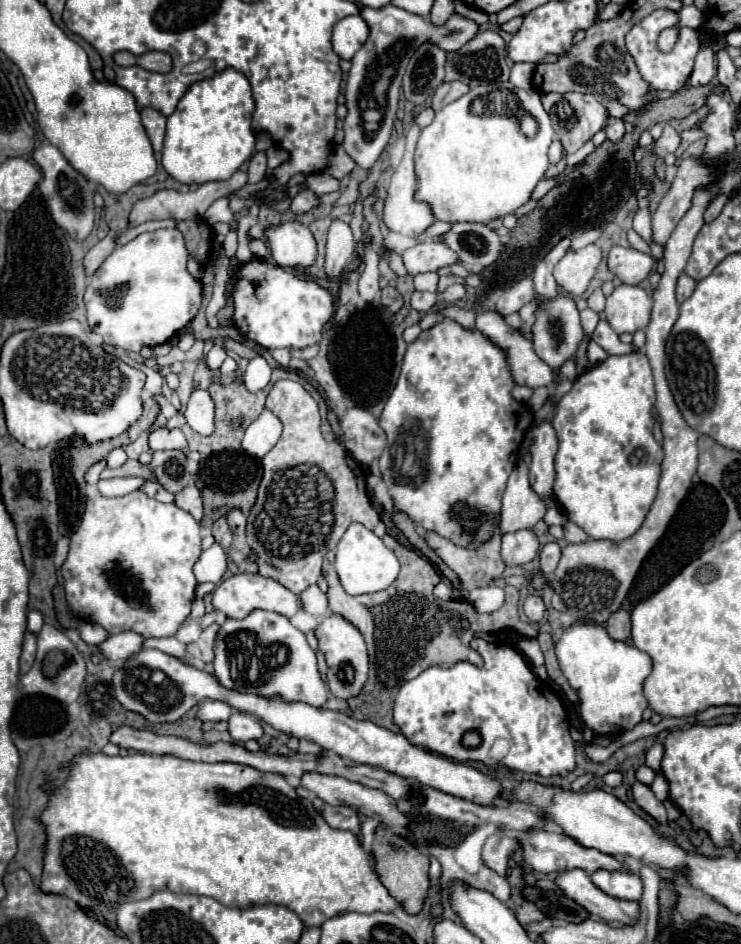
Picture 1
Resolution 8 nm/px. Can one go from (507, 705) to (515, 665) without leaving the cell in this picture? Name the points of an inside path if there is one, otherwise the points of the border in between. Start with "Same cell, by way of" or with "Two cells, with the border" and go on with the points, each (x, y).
Same cell, by way of (513, 706)

